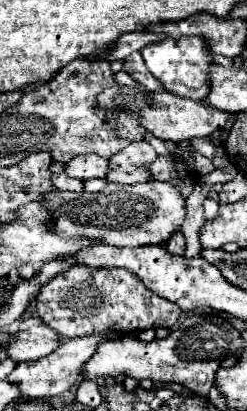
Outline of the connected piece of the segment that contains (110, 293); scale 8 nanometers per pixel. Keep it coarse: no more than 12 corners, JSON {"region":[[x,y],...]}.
{"region":[[73,265],[37,313],[63,337],[171,327],[181,309],[125,267]]}

